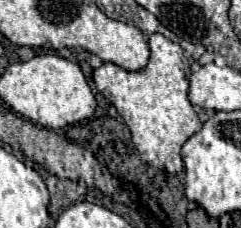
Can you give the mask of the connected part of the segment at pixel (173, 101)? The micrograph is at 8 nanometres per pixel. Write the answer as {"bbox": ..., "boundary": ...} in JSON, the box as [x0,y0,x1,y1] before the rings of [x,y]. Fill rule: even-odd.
{"bbox":[93,33,201,175],"boundary":[[[153,33],[149,37],[149,49],[151,57],[145,69],[129,73],[115,63],[103,63],[93,71],[93,81],[97,91],[115,105],[117,113],[121,113],[131,131],[131,141],[143,161],[171,175],[179,175],[183,171],[179,151],[183,143],[201,129],[199,115],[187,99],[191,77],[189,61],[183,55],[183,49],[161,33]]]}

